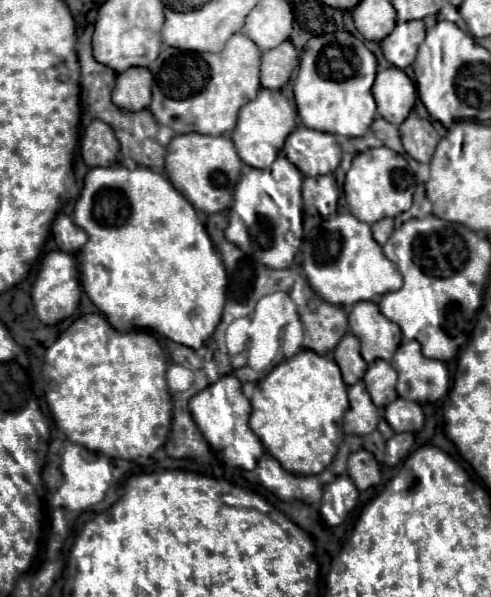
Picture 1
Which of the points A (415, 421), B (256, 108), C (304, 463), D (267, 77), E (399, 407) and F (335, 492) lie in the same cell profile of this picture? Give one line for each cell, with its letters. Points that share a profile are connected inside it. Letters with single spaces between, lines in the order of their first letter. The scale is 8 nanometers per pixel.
A E
B
C
D
F

